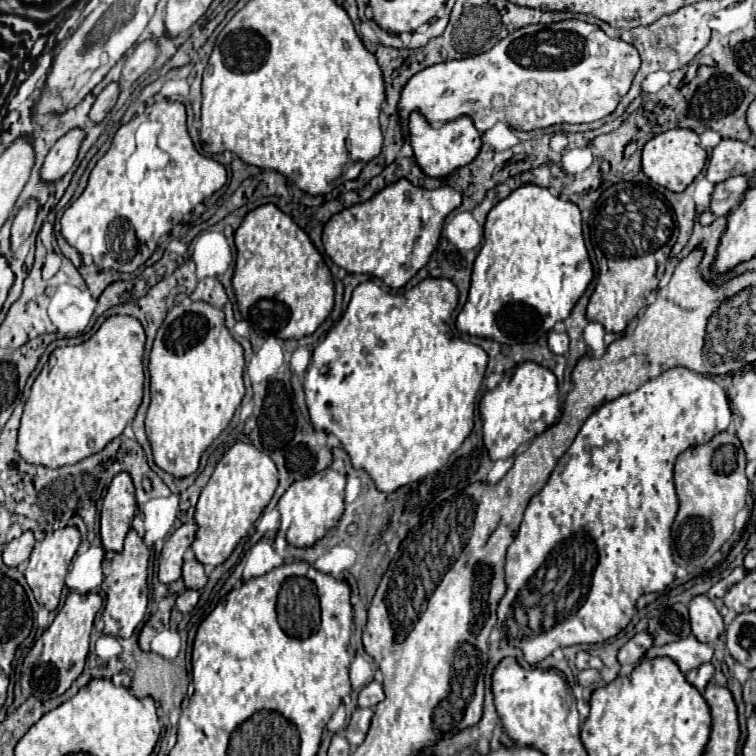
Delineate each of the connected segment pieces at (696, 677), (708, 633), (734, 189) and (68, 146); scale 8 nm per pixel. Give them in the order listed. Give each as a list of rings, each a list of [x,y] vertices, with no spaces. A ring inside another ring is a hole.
[[[705,662],[705,664],[701,664],[699,668],[687,672],[687,680],[689,680],[689,682],[691,682],[699,692],[703,692],[703,690],[707,688],[707,684],[711,682],[713,672],[715,672],[713,664],[711,664],[711,662]]]
[[[705,594],[695,596],[689,602],[689,620],[691,620],[693,636],[701,642],[713,644],[719,638],[719,634],[725,630],[725,624],[717,606]]]
[[[735,176],[715,184],[715,192],[711,196],[711,212],[715,216],[727,216],[729,210],[741,200],[741,194],[745,194],[747,186],[749,186],[747,176]]]
[[[73,128],[65,136],[61,136],[45,158],[45,164],[41,168],[41,178],[45,178],[47,182],[55,182],[57,178],[65,176],[71,170],[73,162],[77,160],[83,138],[85,138],[83,128]]]

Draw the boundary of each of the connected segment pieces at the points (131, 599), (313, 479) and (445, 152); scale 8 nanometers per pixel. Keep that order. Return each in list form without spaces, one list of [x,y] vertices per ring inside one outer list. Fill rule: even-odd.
[[[129,530],[125,536],[125,548],[123,552],[107,552],[103,562],[103,584],[101,590],[105,592],[105,610],[103,610],[103,622],[105,622],[105,634],[129,638],[137,624],[143,620],[149,601],[147,590],[147,562],[149,552],[143,540],[137,536],[135,530]]]
[[[321,470],[309,478],[293,482],[277,504],[281,512],[279,530],[285,532],[287,542],[297,548],[307,548],[313,546],[317,540],[321,540],[343,514],[343,488],[345,488],[345,474],[335,470]]]
[[[413,112],[411,122],[409,122],[409,138],[407,140],[413,146],[417,164],[431,178],[443,178],[449,172],[473,162],[475,156],[479,154],[481,146],[483,146],[481,132],[475,128],[475,124],[473,124],[473,120],[469,116],[459,116],[459,118],[451,120],[451,122],[441,124],[439,128],[433,128],[417,112]]]

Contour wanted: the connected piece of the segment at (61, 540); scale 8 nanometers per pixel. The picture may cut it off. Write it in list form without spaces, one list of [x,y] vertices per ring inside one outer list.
[[[67,526],[67,528],[61,528],[61,530],[55,530],[53,534],[47,534],[41,542],[35,544],[33,552],[31,552],[31,558],[29,558],[29,566],[25,570],[25,580],[29,584],[29,588],[33,590],[33,596],[35,600],[47,608],[47,610],[55,610],[57,604],[59,604],[59,598],[61,598],[61,590],[63,590],[63,584],[65,584],[65,576],[67,576],[67,568],[71,564],[71,558],[75,556],[77,552],[77,546],[79,546],[79,540],[81,540],[81,534],[75,526]]]

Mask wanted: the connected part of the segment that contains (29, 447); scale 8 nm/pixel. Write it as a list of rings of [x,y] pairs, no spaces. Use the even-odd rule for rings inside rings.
[[[111,316],[83,344],[55,348],[49,356],[49,362],[43,366],[43,370],[31,386],[31,394],[21,416],[17,454],[27,464],[61,468],[67,464],[77,464],[83,458],[101,452],[113,438],[117,438],[125,430],[125,426],[135,418],[135,412],[141,404],[145,380],[141,364],[143,346],[145,332],[135,318]]]

